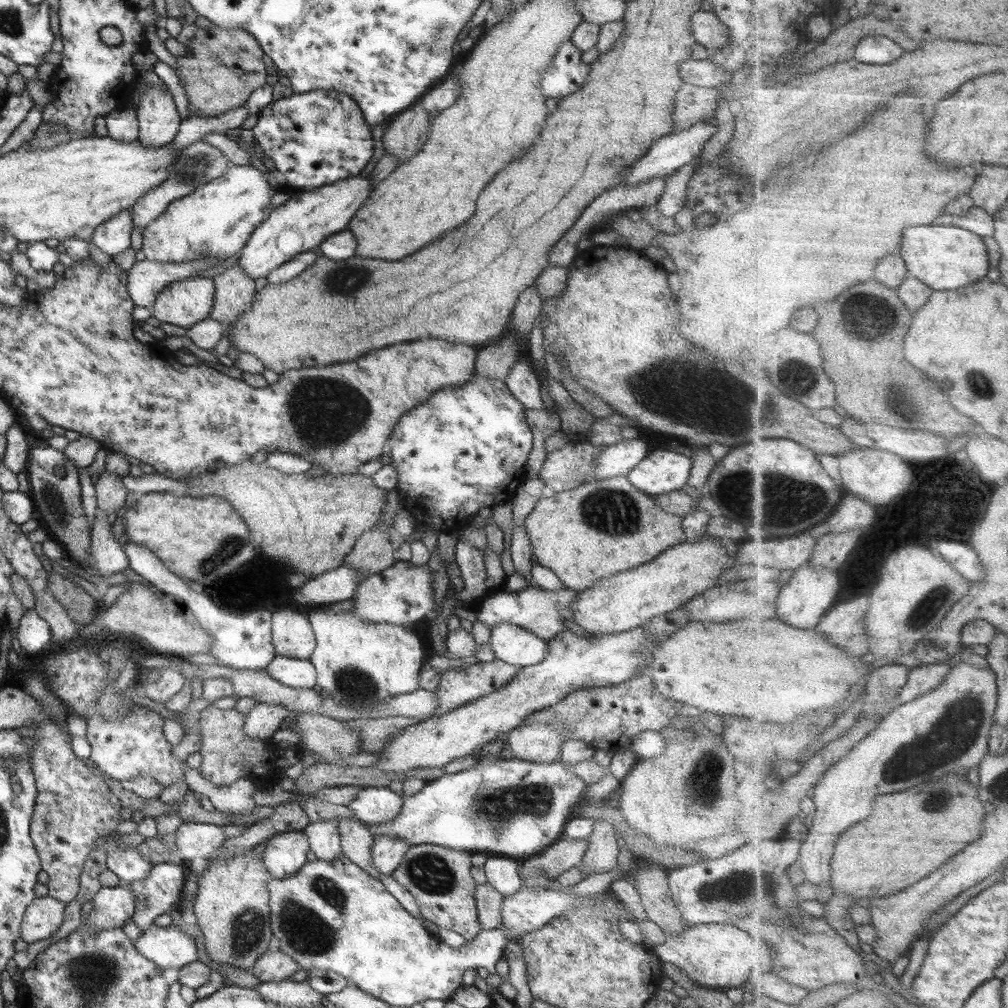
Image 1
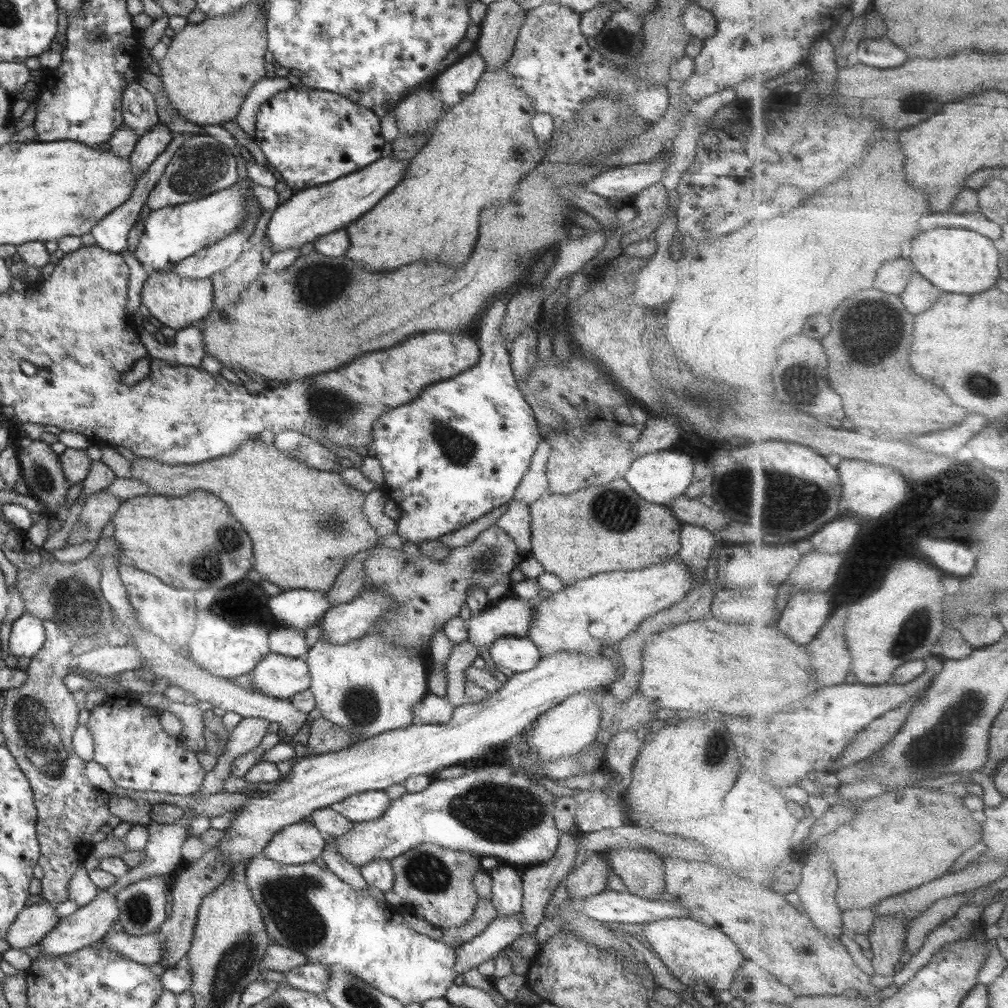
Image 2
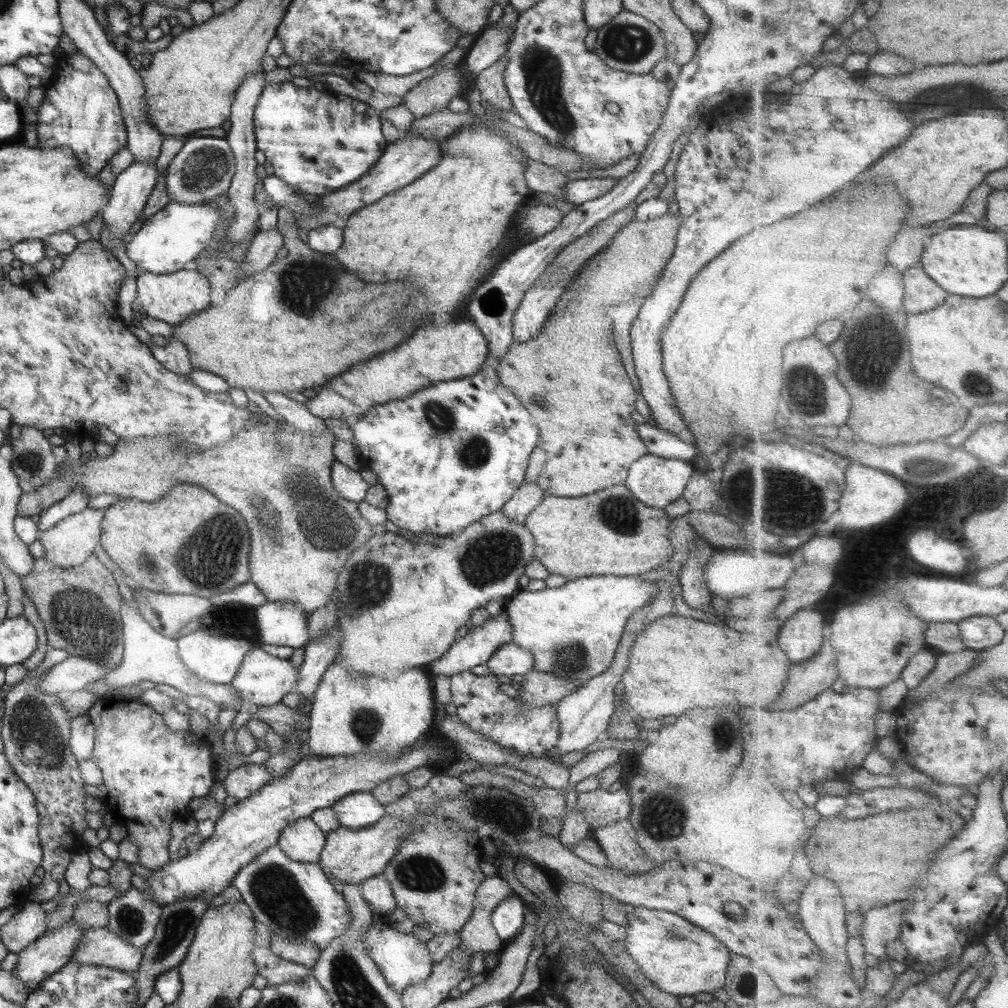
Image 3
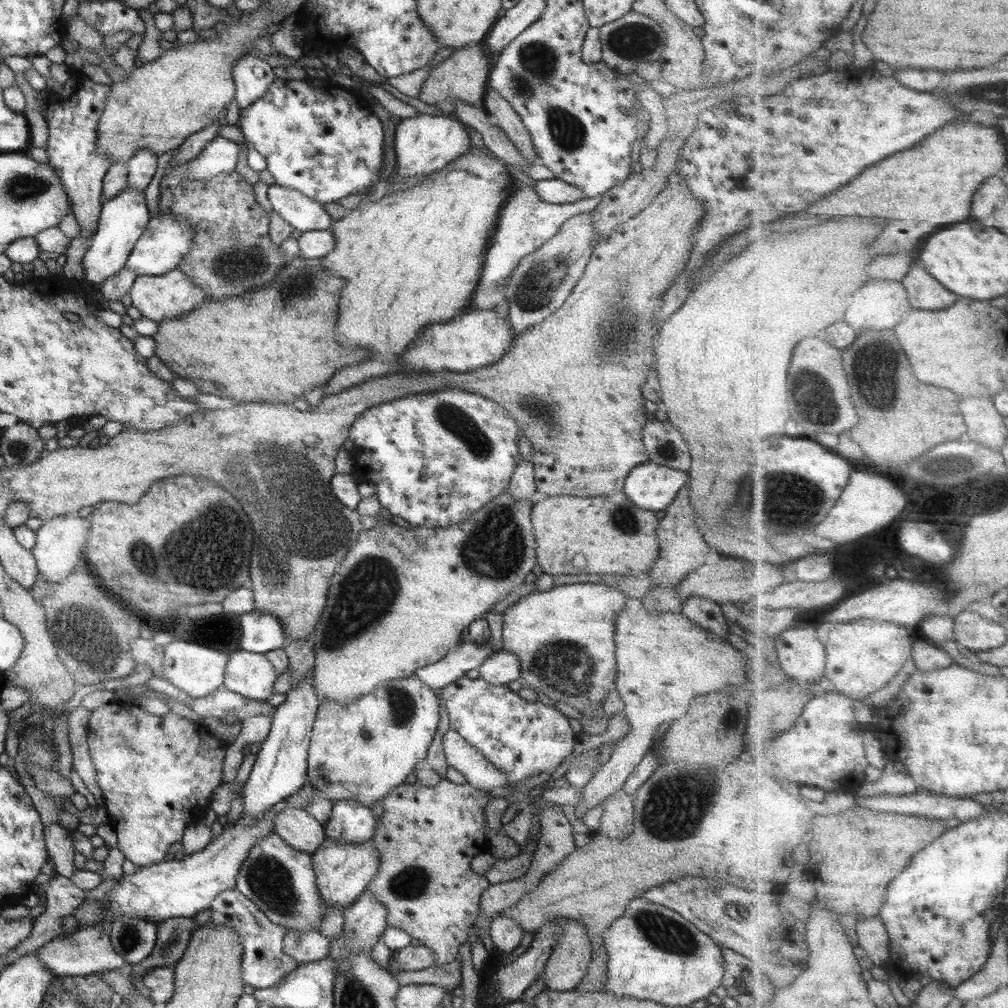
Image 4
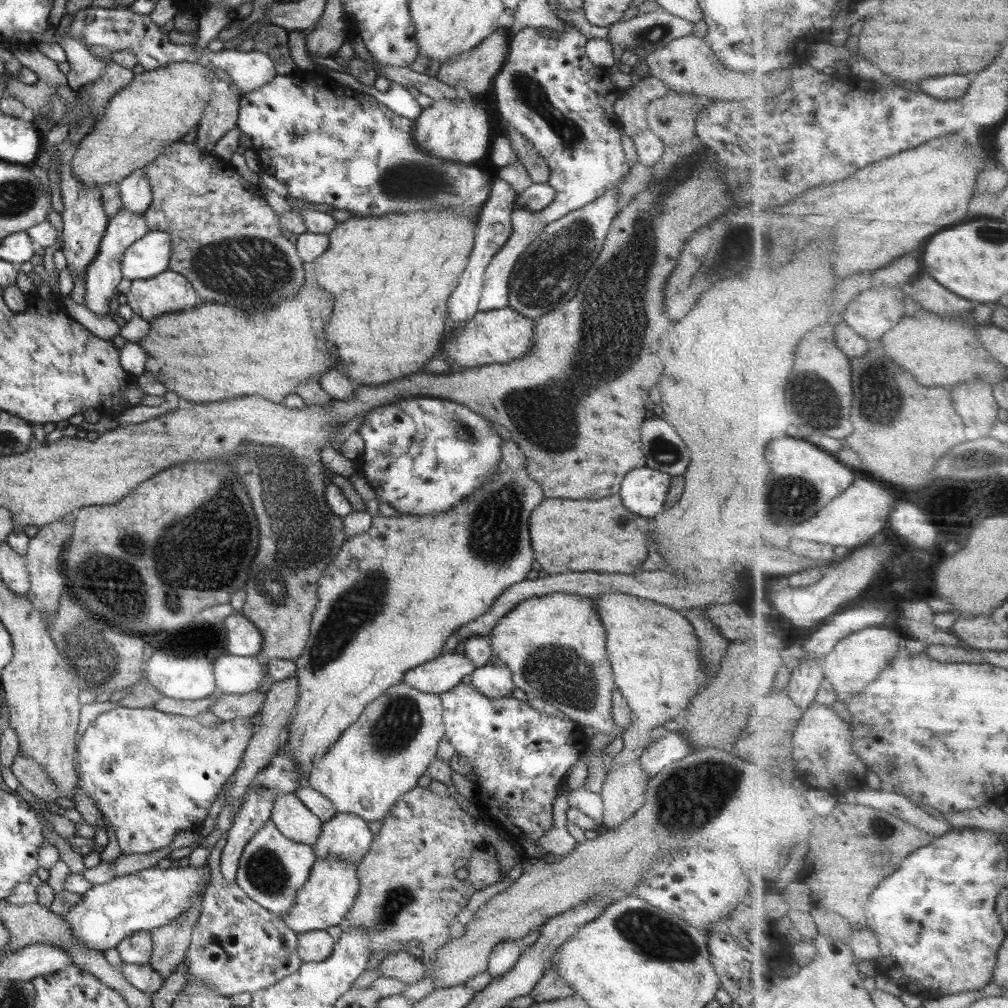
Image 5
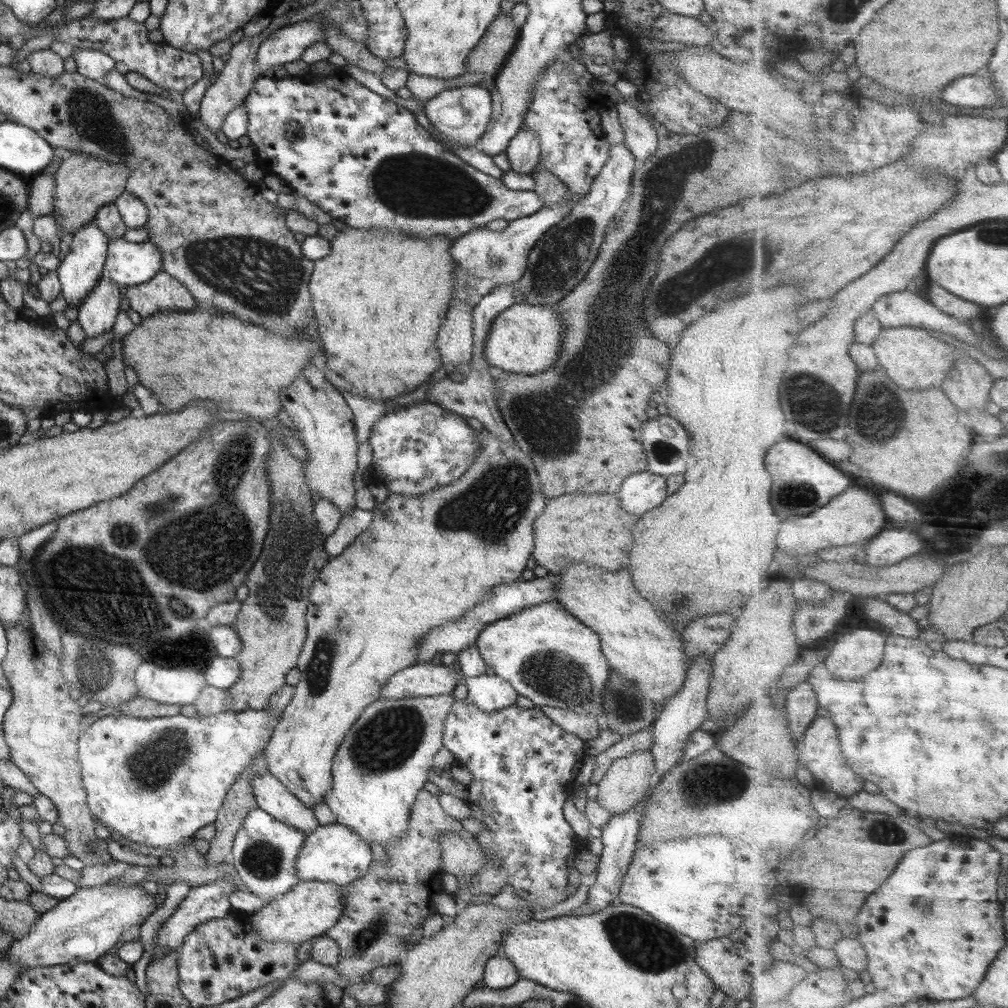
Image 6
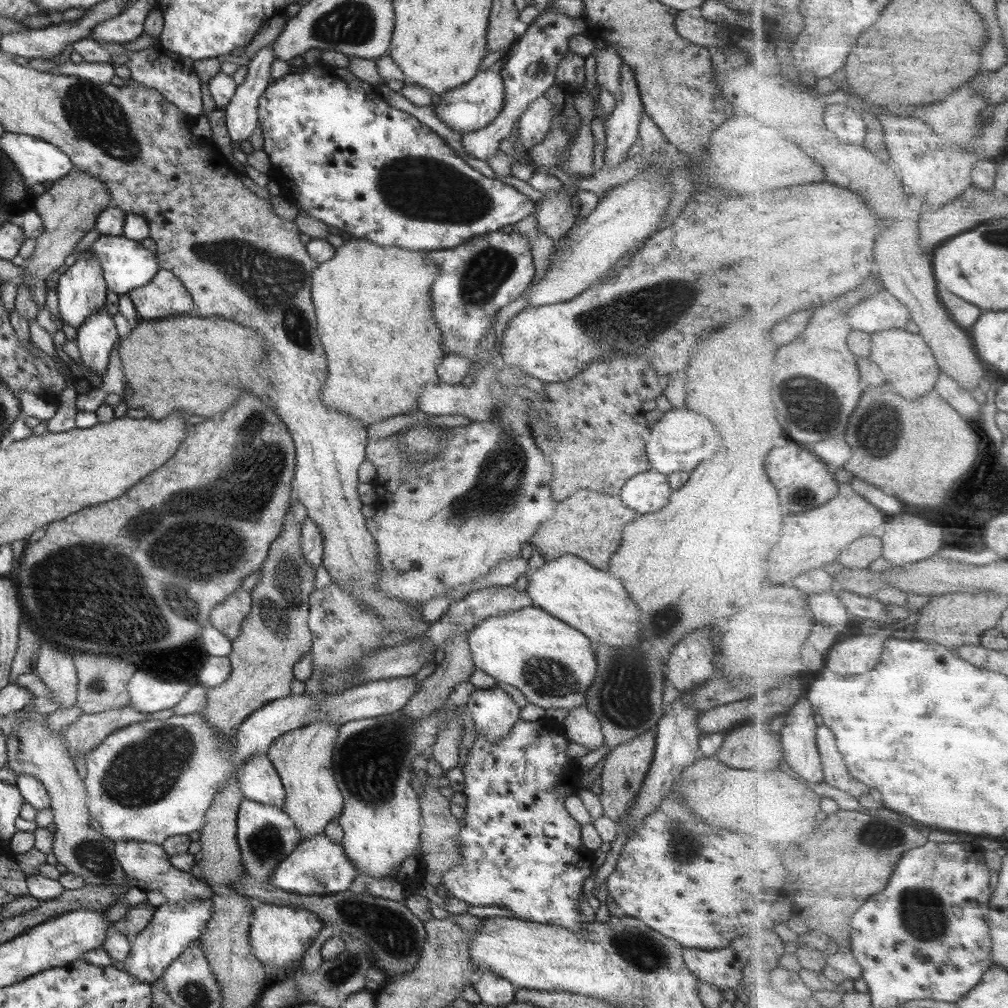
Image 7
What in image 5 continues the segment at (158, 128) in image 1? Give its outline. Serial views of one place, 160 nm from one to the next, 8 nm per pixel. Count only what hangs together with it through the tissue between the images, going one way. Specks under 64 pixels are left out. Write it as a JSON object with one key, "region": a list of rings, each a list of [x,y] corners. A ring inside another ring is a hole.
{"region":[[[122,207],[114,216],[108,219],[106,234],[99,244],[98,254],[85,270],[86,295],[83,302],[92,312],[102,315],[112,315],[109,307],[110,299],[118,295],[117,286],[123,279],[121,260],[123,254],[144,235],[149,229],[143,214],[132,212]]]}

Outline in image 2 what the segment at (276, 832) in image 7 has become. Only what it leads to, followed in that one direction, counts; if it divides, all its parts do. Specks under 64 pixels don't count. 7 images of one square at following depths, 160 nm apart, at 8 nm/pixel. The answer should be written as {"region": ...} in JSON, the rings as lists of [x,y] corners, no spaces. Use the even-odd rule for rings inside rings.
{"region":[[[258,853],[248,863],[243,876],[246,877],[247,885],[259,906],[264,926],[273,943],[306,955],[309,964],[327,969],[333,965],[342,967],[356,975],[360,981],[405,1005],[445,998],[446,992],[454,983],[456,958],[453,946],[412,930],[398,910],[392,912],[389,904],[378,901],[367,888],[351,887],[330,869],[321,868],[314,862],[301,865],[280,864],[266,858],[263,853]]]}

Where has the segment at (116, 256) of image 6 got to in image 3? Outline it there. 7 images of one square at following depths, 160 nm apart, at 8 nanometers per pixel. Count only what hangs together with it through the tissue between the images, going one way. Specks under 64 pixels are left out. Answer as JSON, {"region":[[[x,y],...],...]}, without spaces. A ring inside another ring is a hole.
{"region":[[[170,201],[163,206],[163,210],[158,210],[145,220],[142,228],[125,245],[125,251],[128,258],[131,258],[142,272],[172,274],[192,266],[200,253],[210,246],[222,217],[223,210],[218,205],[190,205]]]}

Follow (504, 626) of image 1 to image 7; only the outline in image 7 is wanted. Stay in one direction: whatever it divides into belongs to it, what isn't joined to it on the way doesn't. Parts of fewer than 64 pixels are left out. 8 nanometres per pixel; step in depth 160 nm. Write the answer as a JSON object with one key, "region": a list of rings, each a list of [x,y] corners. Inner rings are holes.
{"region":[[[474,687],[467,706],[475,726],[489,743],[499,741],[520,719],[521,708],[501,687]]]}

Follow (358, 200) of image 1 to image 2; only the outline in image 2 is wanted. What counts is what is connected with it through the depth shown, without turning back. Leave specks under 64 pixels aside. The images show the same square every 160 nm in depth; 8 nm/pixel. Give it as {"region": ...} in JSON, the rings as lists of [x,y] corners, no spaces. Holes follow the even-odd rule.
{"region":[[[393,156],[380,157],[376,162],[360,169],[358,172],[337,178],[331,183],[315,186],[309,189],[294,191],[289,199],[279,203],[273,210],[265,240],[270,250],[280,252],[289,248],[300,249],[307,242],[314,242],[319,237],[331,234],[359,219],[394,190],[404,176],[409,160],[401,160]]]}

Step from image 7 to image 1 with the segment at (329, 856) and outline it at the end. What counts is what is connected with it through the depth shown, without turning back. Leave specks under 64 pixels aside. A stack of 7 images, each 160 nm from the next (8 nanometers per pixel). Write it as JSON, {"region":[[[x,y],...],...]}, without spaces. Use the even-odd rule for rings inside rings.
{"region":[[[364,786],[357,797],[344,804],[355,814],[355,818],[372,825],[394,820],[401,813],[403,796],[388,787]]]}

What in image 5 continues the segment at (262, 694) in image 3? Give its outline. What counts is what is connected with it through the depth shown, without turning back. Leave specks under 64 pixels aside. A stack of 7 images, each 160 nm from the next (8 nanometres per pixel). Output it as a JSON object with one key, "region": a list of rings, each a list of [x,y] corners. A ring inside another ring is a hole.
{"region":[[[222,653],[212,661],[216,686],[222,693],[248,694],[259,690],[265,679],[256,657]]]}

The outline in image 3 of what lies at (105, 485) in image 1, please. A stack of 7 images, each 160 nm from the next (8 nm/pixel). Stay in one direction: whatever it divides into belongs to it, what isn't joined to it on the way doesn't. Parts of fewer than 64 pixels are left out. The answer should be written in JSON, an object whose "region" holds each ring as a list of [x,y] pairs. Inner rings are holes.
{"region":[[[86,508],[78,514],[68,516],[46,531],[39,531],[38,540],[44,546],[45,552],[42,558],[53,562],[58,568],[76,568],[84,565],[84,561],[94,553],[96,546],[100,544],[102,512],[104,509],[93,510]]]}

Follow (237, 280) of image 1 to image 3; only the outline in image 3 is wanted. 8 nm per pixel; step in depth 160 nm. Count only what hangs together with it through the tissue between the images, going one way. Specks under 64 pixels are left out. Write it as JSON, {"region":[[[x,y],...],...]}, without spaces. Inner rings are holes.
{"region":[[[278,226],[274,230],[257,232],[256,236],[251,238],[243,263],[239,264],[241,272],[247,277],[268,268],[276,260],[278,250],[283,247],[283,238]]]}

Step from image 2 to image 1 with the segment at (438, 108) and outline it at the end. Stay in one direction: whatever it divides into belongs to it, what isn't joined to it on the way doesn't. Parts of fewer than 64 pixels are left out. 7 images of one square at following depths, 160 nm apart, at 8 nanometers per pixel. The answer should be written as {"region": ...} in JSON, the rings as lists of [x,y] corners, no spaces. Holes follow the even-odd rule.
{"region":[[[418,102],[398,115],[395,115],[388,121],[386,133],[381,138],[385,154],[391,154],[400,163],[404,163],[411,156],[414,156],[427,141],[431,124],[430,112],[424,110]]]}

